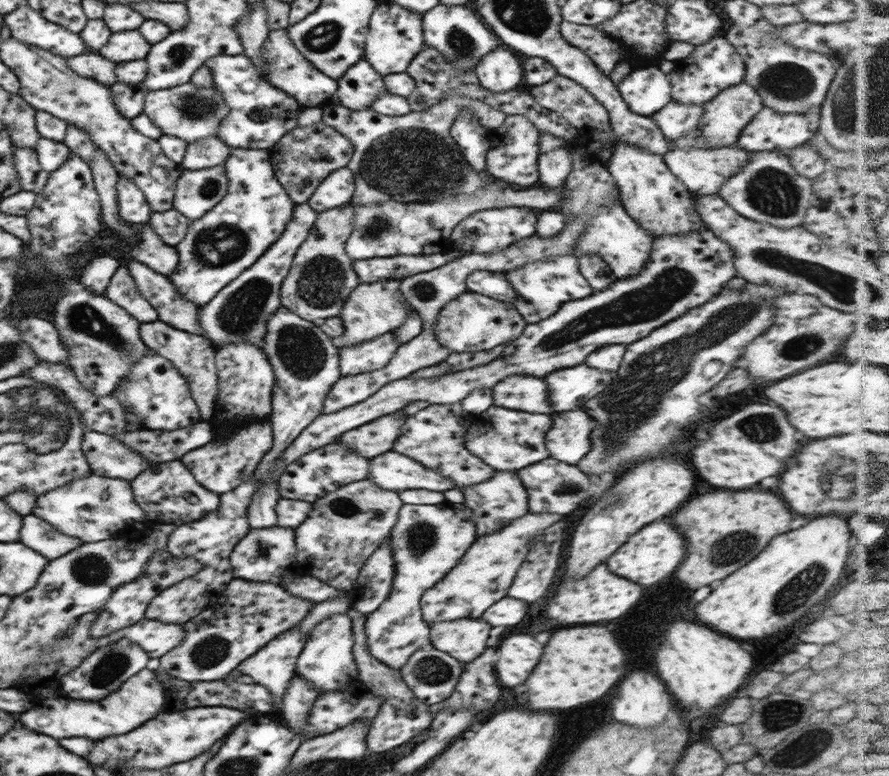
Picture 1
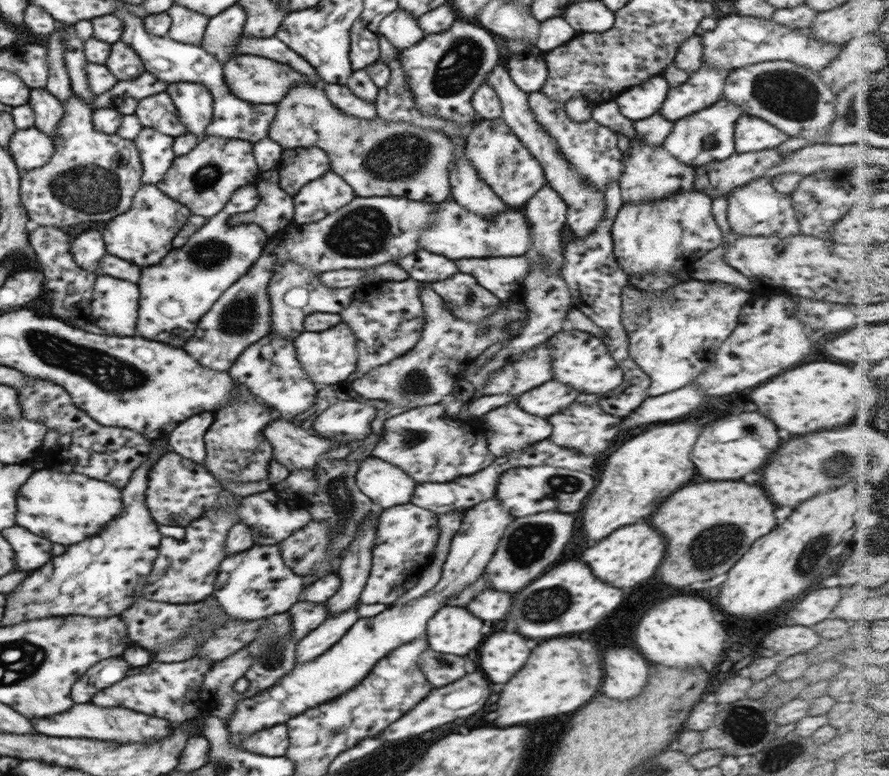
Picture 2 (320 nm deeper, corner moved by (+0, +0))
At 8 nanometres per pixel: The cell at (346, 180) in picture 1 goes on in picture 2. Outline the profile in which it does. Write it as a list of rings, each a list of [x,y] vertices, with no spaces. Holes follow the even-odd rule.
[[[331,170],[306,184],[294,197],[294,224],[316,223],[355,198],[353,189]]]

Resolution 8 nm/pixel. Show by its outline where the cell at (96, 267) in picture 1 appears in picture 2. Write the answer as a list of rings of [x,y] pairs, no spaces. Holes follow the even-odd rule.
[[[86,229],[74,234],[72,239],[72,259],[84,270],[97,275],[97,266],[102,256],[106,256],[106,243],[95,229]]]

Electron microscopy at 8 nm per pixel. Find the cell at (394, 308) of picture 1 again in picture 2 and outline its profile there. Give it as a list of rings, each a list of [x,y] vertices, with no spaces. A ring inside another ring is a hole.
[[[340,324],[322,332],[304,331],[293,339],[297,359],[309,379],[319,387],[329,384],[344,384],[357,367],[358,347],[356,337],[348,325]]]

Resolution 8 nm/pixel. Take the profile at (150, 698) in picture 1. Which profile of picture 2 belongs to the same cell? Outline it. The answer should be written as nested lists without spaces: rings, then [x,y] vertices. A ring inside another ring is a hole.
[[[74,704],[68,712],[32,720],[32,726],[36,728],[36,732],[46,736],[92,738],[92,740],[112,740],[112,742],[144,742],[144,740],[156,742],[172,734],[172,726],[168,720],[146,716],[126,708],[98,708],[94,704]]]

